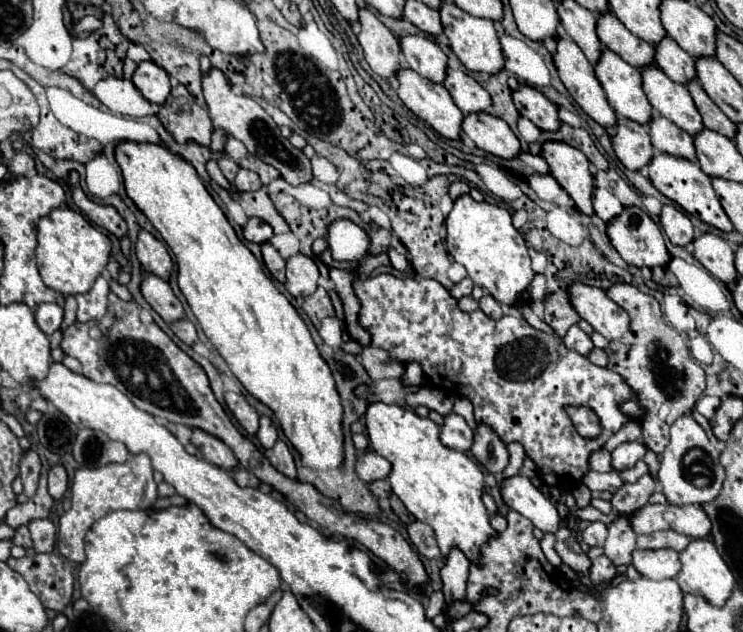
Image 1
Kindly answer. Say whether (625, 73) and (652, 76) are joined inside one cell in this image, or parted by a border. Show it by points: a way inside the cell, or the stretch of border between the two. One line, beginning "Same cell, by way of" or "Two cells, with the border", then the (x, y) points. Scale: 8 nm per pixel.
Two cells, with the border (641, 69), (642, 87), (645, 91), (645, 94), (647, 95), (647, 98), (649, 99), (649, 102), (651, 103), (651, 106), (654, 108), (655, 114)

